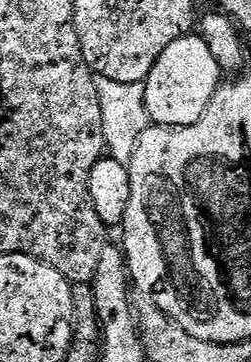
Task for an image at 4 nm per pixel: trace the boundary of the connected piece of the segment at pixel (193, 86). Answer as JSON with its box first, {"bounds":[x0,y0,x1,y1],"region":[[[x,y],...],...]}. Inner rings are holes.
{"bounds":[144,33,223,128],"region":[[[197,33],[187,34],[166,47],[144,82],[148,118],[157,125],[171,128],[192,126],[208,109],[213,95],[223,81],[223,70]]]}

